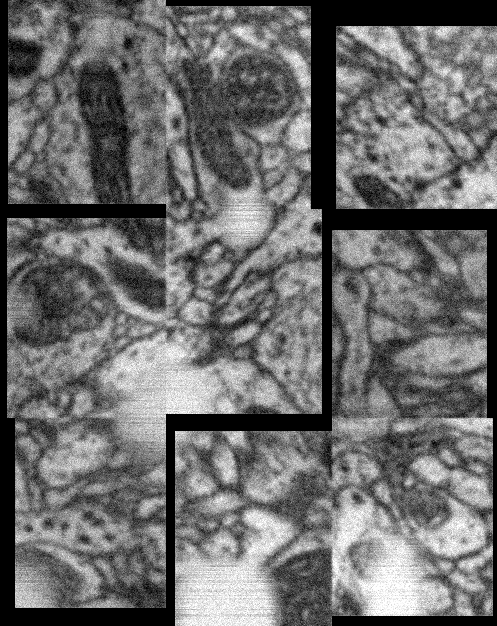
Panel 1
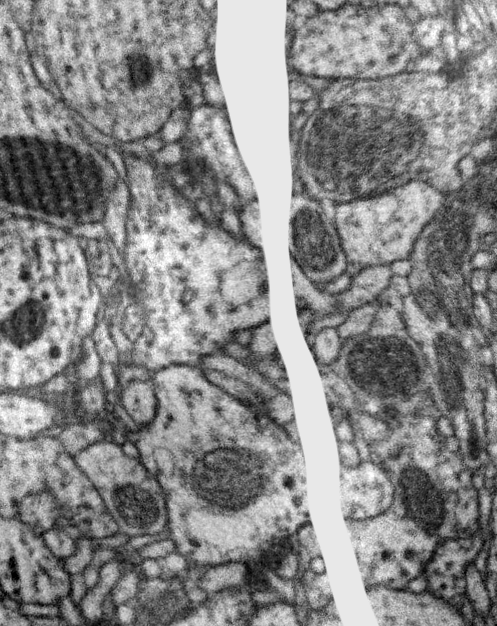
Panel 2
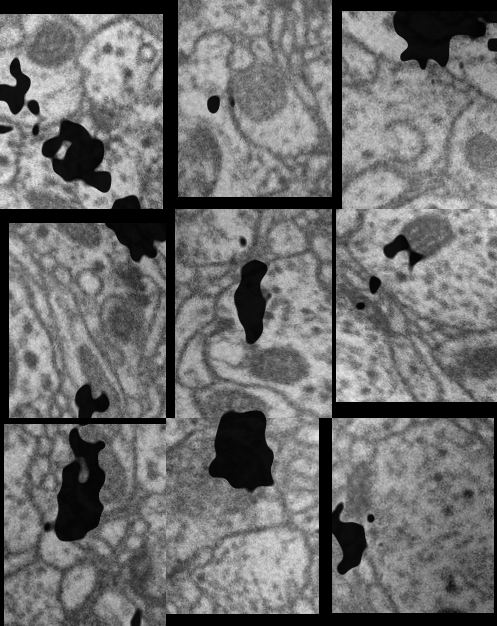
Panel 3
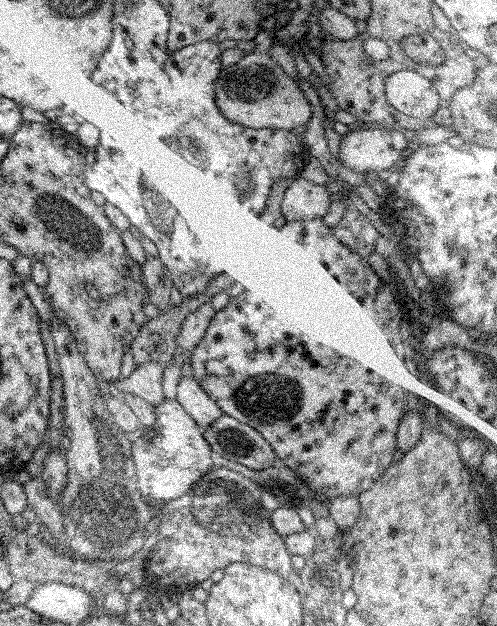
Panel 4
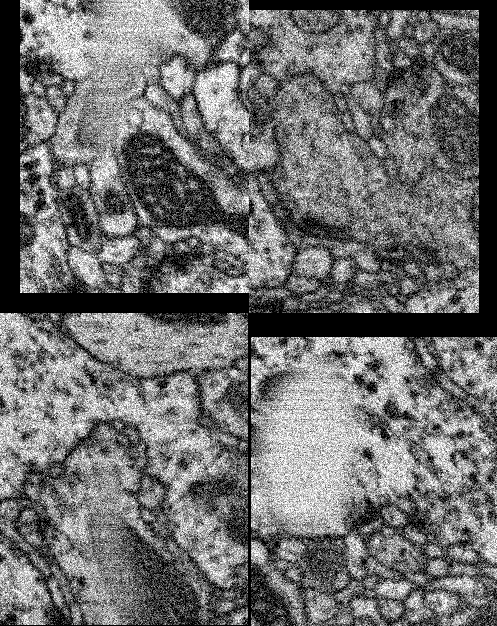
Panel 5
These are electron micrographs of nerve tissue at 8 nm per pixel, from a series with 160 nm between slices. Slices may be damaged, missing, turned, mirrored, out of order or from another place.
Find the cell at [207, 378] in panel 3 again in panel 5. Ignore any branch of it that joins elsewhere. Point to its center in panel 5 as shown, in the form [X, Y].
[216, 99]

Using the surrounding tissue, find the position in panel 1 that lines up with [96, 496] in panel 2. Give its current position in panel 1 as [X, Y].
[460, 502]

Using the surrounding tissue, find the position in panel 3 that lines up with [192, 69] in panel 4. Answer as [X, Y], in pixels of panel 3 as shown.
[200, 69]

